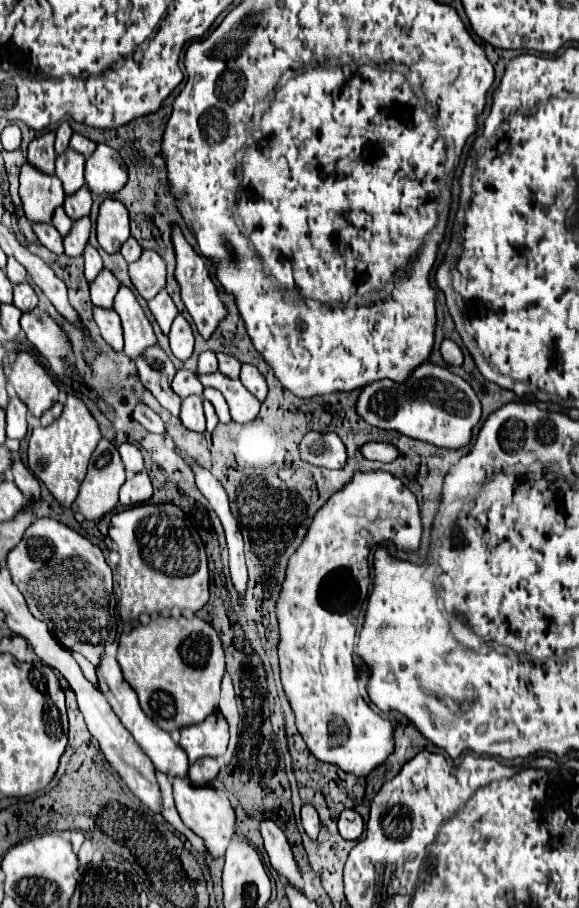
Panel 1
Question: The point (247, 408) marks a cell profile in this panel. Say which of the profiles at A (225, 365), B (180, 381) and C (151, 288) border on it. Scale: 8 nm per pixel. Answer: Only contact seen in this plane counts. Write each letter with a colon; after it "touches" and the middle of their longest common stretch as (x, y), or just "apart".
A: touches (227, 375)
B: touches (199, 381)
C: apart

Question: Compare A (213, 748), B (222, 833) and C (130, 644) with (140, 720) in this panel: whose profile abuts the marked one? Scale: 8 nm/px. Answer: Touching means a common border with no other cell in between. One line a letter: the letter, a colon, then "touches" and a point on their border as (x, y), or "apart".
A: touches (184, 751)
B: touches (179, 776)
C: touches (139, 701)

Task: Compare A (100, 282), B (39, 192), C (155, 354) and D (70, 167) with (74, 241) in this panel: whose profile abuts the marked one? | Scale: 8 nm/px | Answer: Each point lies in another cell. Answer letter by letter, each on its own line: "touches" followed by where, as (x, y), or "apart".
A: apart
B: apart
C: apart
D: apart

